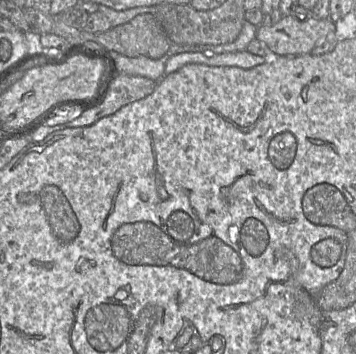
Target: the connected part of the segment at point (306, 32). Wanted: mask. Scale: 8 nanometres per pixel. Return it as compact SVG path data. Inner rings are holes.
M283 15L271 26L258 26L255 38L269 48L271 56L294 56L310 53L317 42L334 31L335 23L329 18L299 20Z

